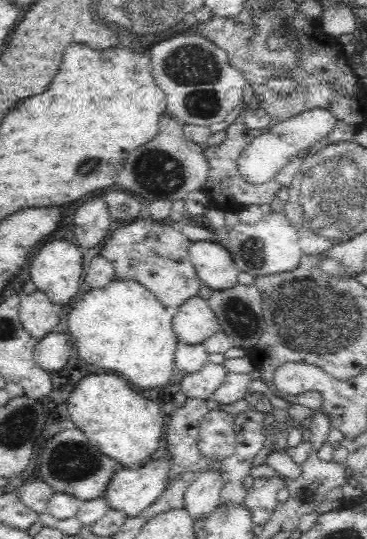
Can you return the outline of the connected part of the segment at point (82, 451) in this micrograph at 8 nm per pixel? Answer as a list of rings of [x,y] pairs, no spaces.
[[[75,426],[73,430],[66,429],[51,438],[41,452],[41,479],[54,493],[71,495],[81,502],[103,497],[112,477],[121,469],[122,465],[115,459],[91,446],[85,434]]]

